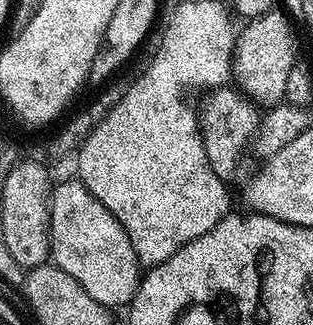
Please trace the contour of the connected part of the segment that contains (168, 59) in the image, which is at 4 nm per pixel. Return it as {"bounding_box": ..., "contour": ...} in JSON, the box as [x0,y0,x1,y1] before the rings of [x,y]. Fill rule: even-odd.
{"bounding_box":[77,20,232,267],"contour":[[[170,20],[166,22],[165,31],[167,37],[160,39],[160,49],[148,63],[147,70],[128,84],[121,101],[108,111],[77,150],[78,180],[92,195],[101,199],[101,203],[109,207],[113,219],[125,227],[125,235],[129,235],[129,243],[133,243],[133,251],[143,267],[160,265],[185,243],[205,235],[205,231],[213,228],[232,208],[223,186],[226,185],[224,178],[218,177],[213,167],[209,167],[196,112],[187,109],[183,102],[183,89],[191,89],[194,85],[222,86],[226,82],[223,80],[229,77],[232,53],[225,51],[217,39],[197,33],[197,29],[191,27],[174,25]],[[203,53],[211,53],[211,65],[203,62]]]}

